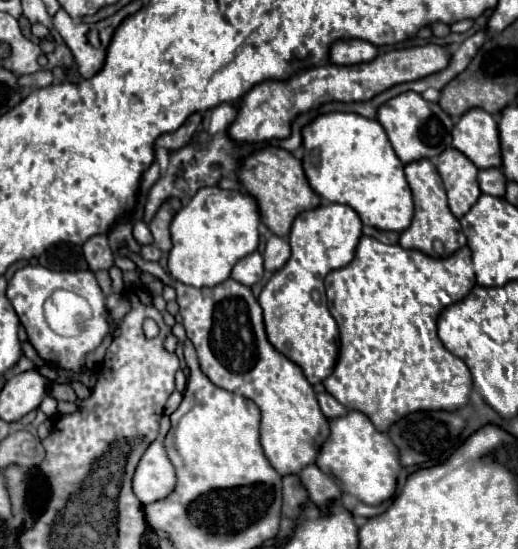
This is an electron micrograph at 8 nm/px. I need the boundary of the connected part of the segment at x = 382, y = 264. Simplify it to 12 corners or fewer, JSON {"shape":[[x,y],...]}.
{"shape":[[361,237],[325,277],[341,335],[323,381],[379,431],[469,401],[437,337],[475,285],[431,259]]}

